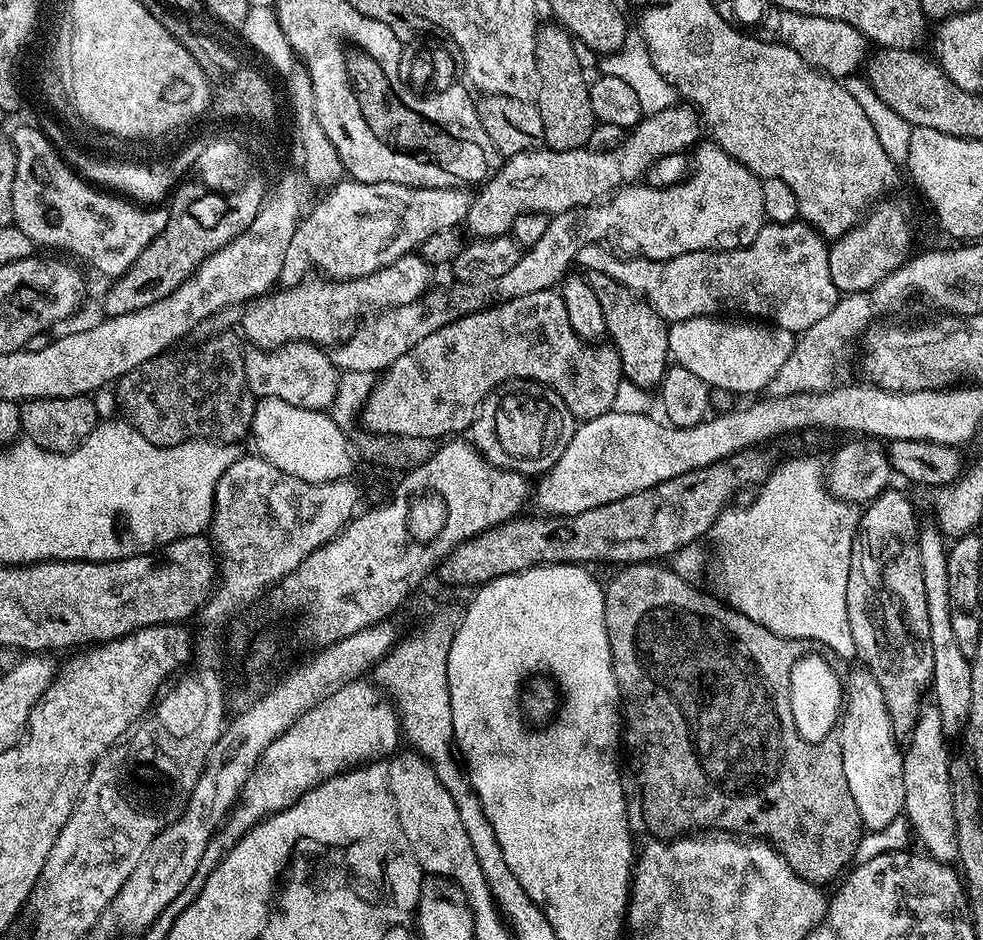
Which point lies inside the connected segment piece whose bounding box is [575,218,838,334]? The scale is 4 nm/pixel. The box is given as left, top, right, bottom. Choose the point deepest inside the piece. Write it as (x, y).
(784, 275)

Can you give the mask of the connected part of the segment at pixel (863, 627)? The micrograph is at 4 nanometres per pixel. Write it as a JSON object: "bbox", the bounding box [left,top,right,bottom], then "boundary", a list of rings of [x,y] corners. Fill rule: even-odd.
{"bbox":[846,490,934,734],"boundary":[[[886,490],[880,496],[876,496],[860,513],[860,526],[856,529],[856,541],[852,543],[852,561],[850,562],[850,578],[846,582],[846,606],[848,607],[848,621],[850,622],[850,634],[854,634],[856,651],[862,661],[863,667],[869,668],[878,678],[878,684],[882,686],[882,696],[886,698],[886,708],[890,710],[890,722],[898,734],[907,734],[916,725],[916,717],[919,716],[922,705],[925,703],[924,692],[932,686],[934,674],[934,646],[930,646],[930,614],[926,614],[926,585],[922,582],[922,558],[918,554],[918,538],[920,528],[916,524],[916,508],[900,492]]]}

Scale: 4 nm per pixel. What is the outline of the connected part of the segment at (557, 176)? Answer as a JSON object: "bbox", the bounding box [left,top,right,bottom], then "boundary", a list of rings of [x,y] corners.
{"bbox":[466,102,702,238],"boundary":[[[677,102],[658,114],[644,116],[625,135],[622,146],[614,150],[596,152],[587,146],[554,150],[541,146],[514,154],[501,163],[489,180],[484,181],[477,191],[481,192],[472,196],[466,228],[476,238],[506,236],[511,233],[514,218],[527,212],[555,214],[571,208],[589,207],[629,184],[643,181],[650,166],[654,166],[662,154],[688,152],[701,139],[700,132],[702,121],[699,111],[687,102]]]}

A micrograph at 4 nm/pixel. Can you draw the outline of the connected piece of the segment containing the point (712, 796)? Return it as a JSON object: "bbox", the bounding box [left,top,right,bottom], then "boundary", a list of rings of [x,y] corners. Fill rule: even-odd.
{"bbox":[604,562,866,886],"boundary":[[[660,562],[625,564],[604,588],[606,634],[610,638],[612,669],[622,701],[622,740],[632,747],[634,755],[640,756],[640,808],[644,811],[645,826],[657,840],[674,840],[689,834],[704,834],[709,830],[737,838],[766,840],[786,858],[786,862],[790,862],[792,869],[803,880],[817,886],[827,885],[827,880],[835,881],[855,861],[856,847],[866,829],[858,814],[854,794],[850,794],[850,785],[846,782],[839,743],[811,744],[798,734],[792,721],[789,677],[786,675],[786,662],[784,664],[790,641],[766,630],[764,624],[746,618],[746,614],[737,608],[728,607],[723,599],[692,588],[696,586],[681,578],[671,567],[663,568],[662,565]]]}

